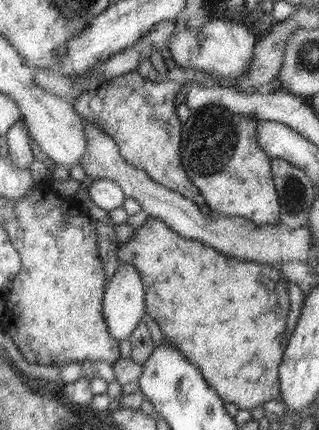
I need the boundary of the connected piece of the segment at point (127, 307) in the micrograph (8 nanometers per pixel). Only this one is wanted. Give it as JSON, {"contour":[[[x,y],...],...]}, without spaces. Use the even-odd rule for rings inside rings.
{"contour":[[[118,264],[114,276],[107,280],[107,288],[103,295],[103,316],[110,326],[111,336],[116,340],[128,339],[130,334],[140,324],[144,313],[144,285],[140,272],[132,264]]]}

